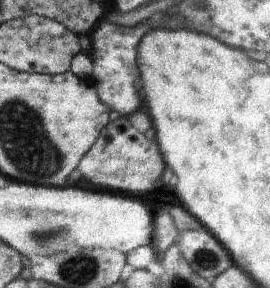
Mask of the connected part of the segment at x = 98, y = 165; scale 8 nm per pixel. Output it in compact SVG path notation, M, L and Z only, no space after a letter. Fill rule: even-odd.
M121 115L110 122L110 127L106 127L106 135L102 135L102 139L98 139L98 147L94 147L94 151L82 159L82 167L78 167L78 171L90 185L96 183L100 191L136 197L159 185L165 167L155 139L136 130L129 118Z

